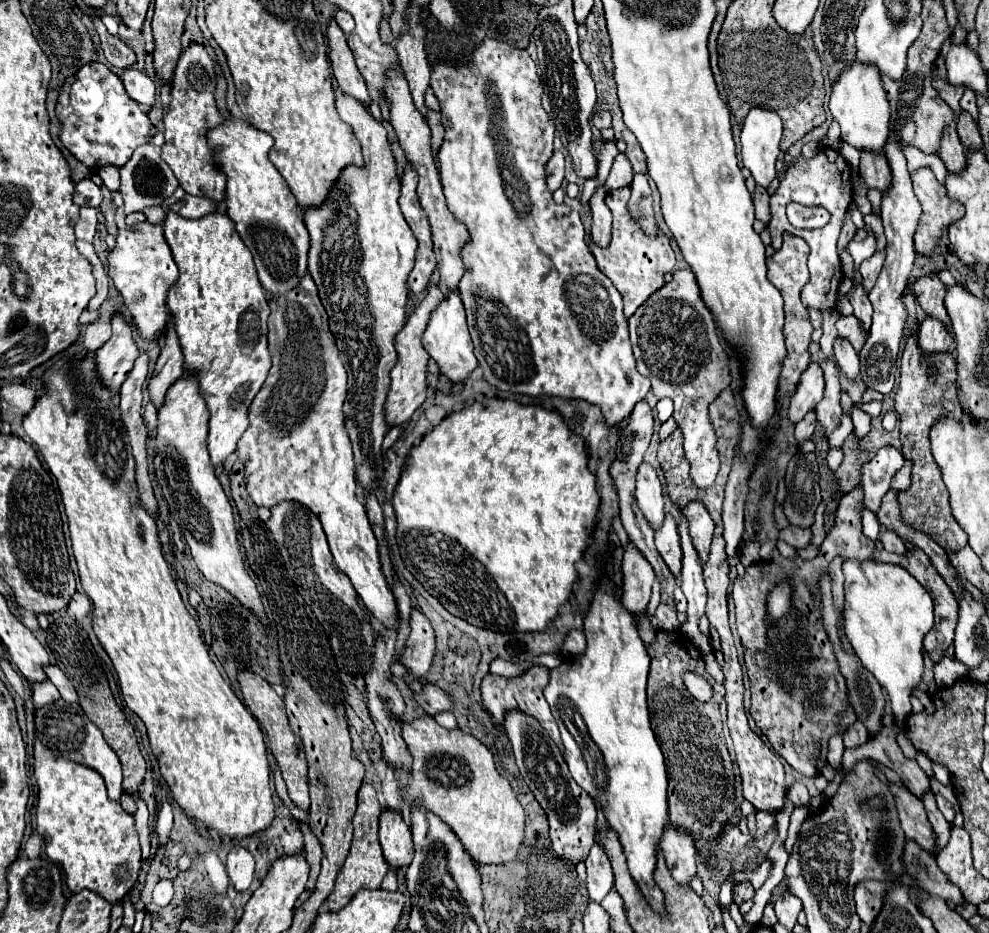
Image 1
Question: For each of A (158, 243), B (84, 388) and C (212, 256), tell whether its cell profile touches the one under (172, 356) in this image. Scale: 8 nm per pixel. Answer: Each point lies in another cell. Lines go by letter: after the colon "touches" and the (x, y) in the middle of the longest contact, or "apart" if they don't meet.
A: touches (165, 330)
B: apart
C: touches (179, 344)

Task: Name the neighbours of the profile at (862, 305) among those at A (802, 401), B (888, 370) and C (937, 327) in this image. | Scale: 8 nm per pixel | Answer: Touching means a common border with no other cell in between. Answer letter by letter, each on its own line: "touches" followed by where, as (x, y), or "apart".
A: apart
B: touches (872, 311)
C: apart

